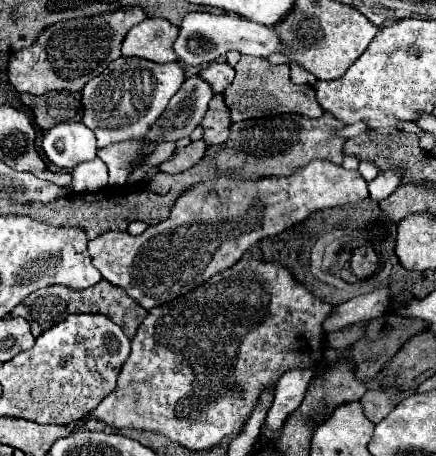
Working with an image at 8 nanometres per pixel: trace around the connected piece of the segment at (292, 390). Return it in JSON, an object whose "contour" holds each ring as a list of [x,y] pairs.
{"contour":[[[293,369],[293,371],[287,371],[277,381],[273,405],[271,405],[267,417],[265,417],[261,431],[279,431],[281,429],[285,419],[301,405],[311,375],[313,375],[313,371]]]}

